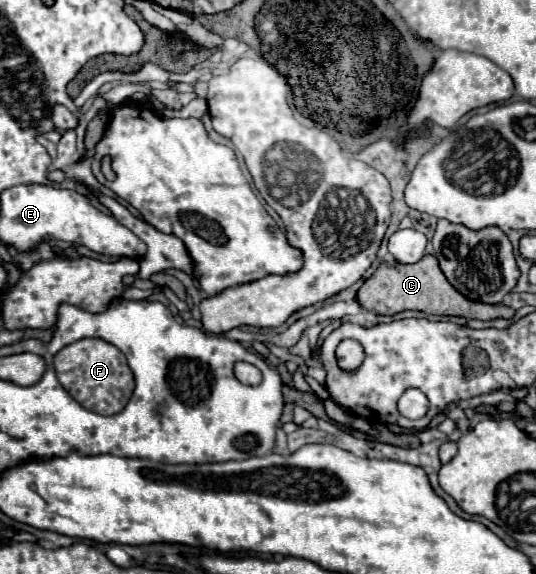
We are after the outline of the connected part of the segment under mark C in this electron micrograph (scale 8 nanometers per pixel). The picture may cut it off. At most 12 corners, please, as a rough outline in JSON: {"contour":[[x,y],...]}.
{"contour":[[433,255],[393,263],[357,299],[379,315],[413,309],[489,321],[511,319],[503,303],[469,301]]}

